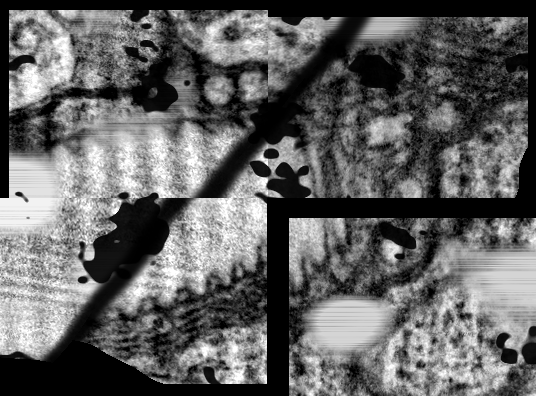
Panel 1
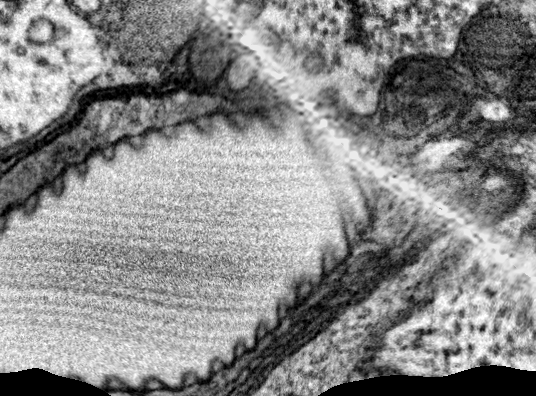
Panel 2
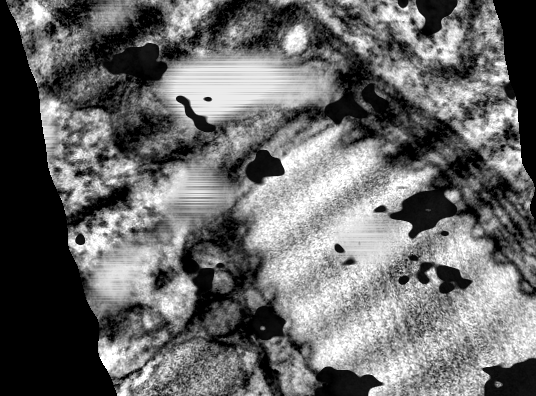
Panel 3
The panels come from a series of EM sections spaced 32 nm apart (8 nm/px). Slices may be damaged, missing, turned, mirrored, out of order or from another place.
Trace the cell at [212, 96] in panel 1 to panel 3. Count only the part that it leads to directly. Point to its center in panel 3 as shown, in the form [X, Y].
[222, 282]

